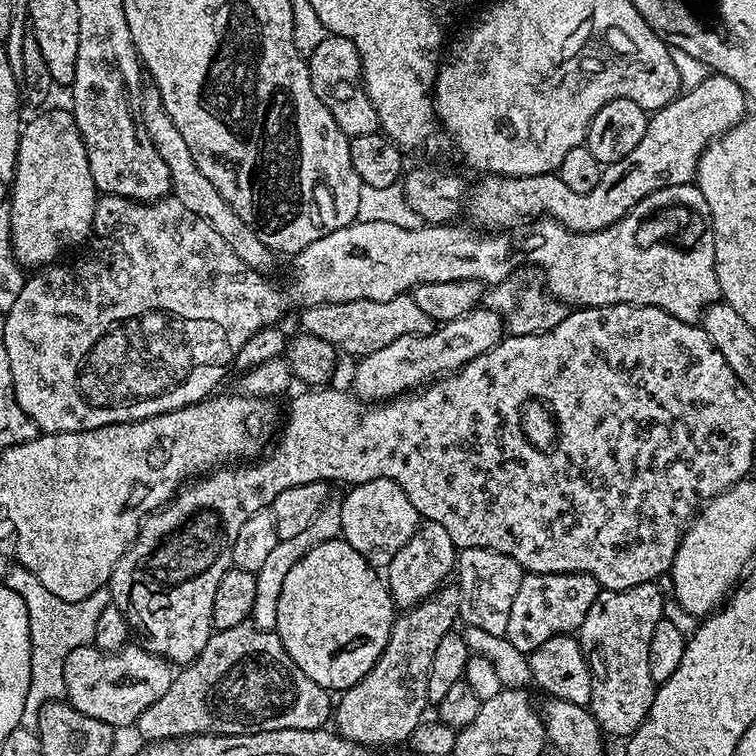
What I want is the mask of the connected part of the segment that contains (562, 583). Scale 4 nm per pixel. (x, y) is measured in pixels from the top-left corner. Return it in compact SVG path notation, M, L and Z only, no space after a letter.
M537 572L525 574L522 586L518 586L514 606L510 609L510 622L506 626L507 640L527 654L542 646L542 642L550 642L550 638L579 633L586 610L590 610L600 591L602 589L598 581L585 572L581 576Z

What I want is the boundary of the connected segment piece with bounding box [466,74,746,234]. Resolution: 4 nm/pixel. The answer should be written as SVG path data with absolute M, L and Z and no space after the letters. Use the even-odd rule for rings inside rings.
M709 74L700 85L688 91L681 91L666 107L649 115L646 134L642 134L642 142L638 142L638 146L634 146L634 150L630 150L626 158L613 164L603 165L598 178L598 186L594 186L594 190L586 194L578 194L574 190L569 190L566 182L562 182L558 174L547 176L493 176L488 174L480 178L473 188L471 185L466 196L466 216L468 212L469 218L473 220L471 223L477 229L487 229L492 234L500 234L508 230L504 228L516 228L520 220L535 222L548 217L555 220L557 224L566 226L570 232L597 232L608 228L626 214L630 214L630 210L634 210L634 206L638 206L642 198L663 188L693 183L696 177L696 162L700 159L700 155L745 111L743 110L744 104L746 105L746 97L744 91L738 86L738 82L719 74Z

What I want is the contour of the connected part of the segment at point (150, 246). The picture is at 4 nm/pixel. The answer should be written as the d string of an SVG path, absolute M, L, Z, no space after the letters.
M101 195L96 201L87 248L88 253L69 268L64 262L57 262L29 275L22 286L22 294L18 294L14 306L10 306L10 310L2 316L2 338L6 342L6 358L10 360L14 398L18 406L36 423L37 429L44 434L81 432L111 424L145 420L209 399L219 389L216 387L223 382L224 375L230 372L233 360L242 346L260 328L273 327L278 321L276 319L288 308L288 296L278 285L271 284L264 277L267 275L263 271L246 266L246 262L242 262L242 258L238 258L238 254L234 254L234 250L230 250L230 246L222 242L222 237L214 231L214 226L198 218L198 214L186 210L186 206L182 206L182 202L175 198L137 202L121 196Z

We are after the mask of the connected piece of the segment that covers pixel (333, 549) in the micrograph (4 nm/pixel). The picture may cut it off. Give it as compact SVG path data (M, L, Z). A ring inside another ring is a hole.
M337 538L314 546L314 550L290 566L290 574L286 574L286 582L282 584L282 594L278 598L278 622L274 630L280 635L282 646L286 646L286 654L298 662L298 670L302 670L302 674L318 682L318 686L342 694L366 678L378 658L382 658L397 615L381 573L368 564L354 546Z

